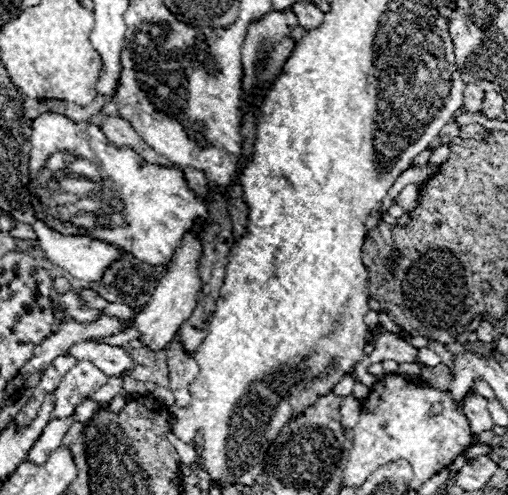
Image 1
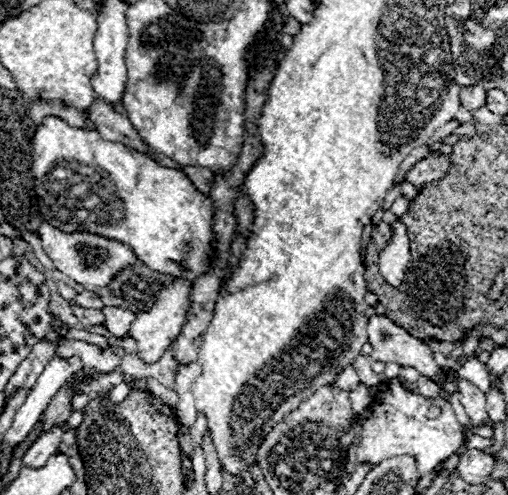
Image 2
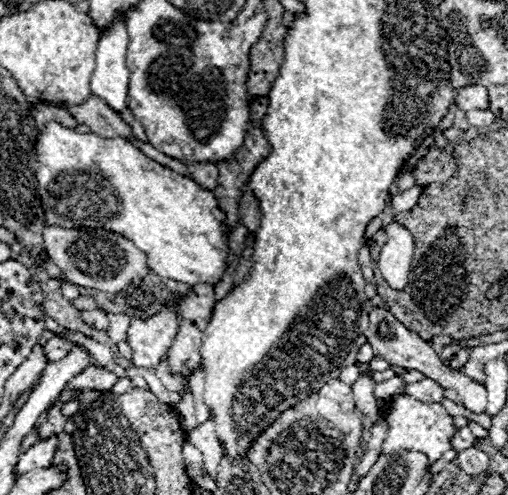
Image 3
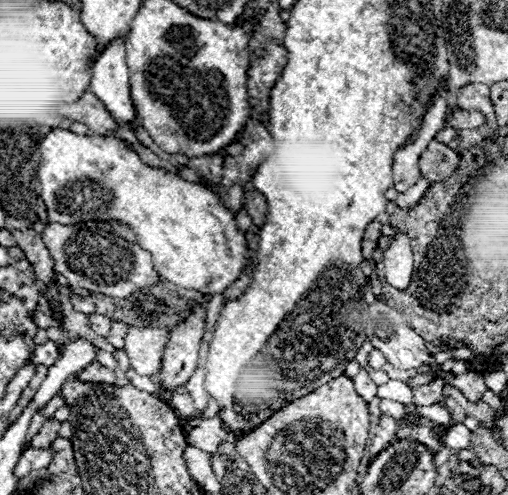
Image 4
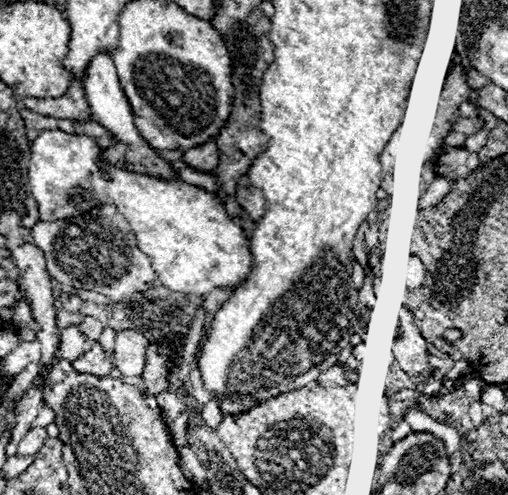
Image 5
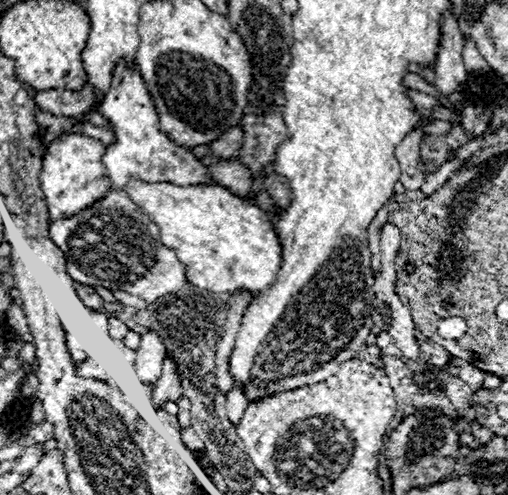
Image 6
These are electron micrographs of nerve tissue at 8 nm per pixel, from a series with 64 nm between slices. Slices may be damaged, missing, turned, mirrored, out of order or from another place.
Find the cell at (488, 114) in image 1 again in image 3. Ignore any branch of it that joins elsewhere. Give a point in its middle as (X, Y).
(501, 99)

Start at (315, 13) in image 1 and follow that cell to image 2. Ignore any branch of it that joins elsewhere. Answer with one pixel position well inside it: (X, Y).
(299, 6)

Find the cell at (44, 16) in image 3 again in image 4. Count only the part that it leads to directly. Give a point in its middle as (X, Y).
(45, 48)

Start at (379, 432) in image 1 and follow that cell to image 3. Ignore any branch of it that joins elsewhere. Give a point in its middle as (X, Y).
(423, 427)

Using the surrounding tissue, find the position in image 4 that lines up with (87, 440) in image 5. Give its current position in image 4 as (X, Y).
(98, 443)

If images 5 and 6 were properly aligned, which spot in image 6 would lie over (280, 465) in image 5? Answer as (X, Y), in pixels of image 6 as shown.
(297, 463)

